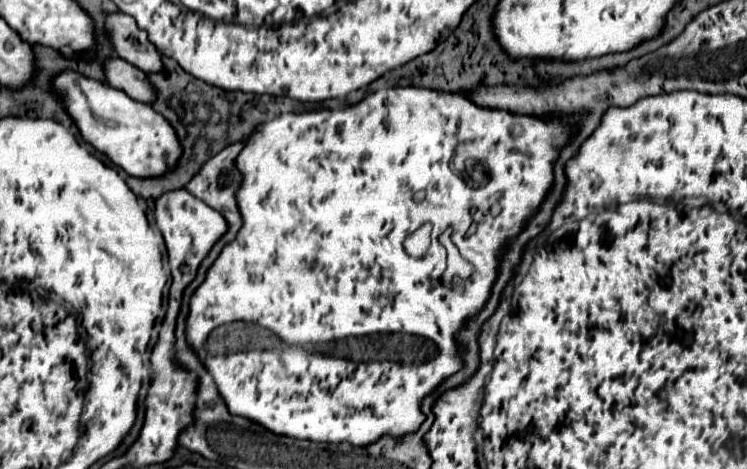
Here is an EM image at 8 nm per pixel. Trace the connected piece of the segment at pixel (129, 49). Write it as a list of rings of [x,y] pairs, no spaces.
[[[121,12],[109,14],[107,32],[111,36],[111,42],[117,50],[117,54],[123,60],[127,60],[135,68],[143,70],[145,74],[163,72],[159,50],[155,48],[155,44],[149,42],[147,32],[141,30],[131,16],[121,14]]]

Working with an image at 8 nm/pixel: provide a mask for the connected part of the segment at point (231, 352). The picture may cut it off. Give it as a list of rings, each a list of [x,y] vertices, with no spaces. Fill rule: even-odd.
[[[381,88],[375,94],[367,96],[355,106],[343,109],[319,109],[303,112],[303,114],[281,114],[275,120],[259,126],[259,130],[247,140],[245,148],[237,156],[237,168],[243,174],[241,192],[237,192],[239,210],[243,216],[243,228],[239,236],[229,242],[215,264],[209,268],[205,282],[195,290],[191,298],[191,312],[187,318],[187,340],[199,354],[201,362],[211,372],[219,394],[225,398],[229,412],[245,416],[273,434],[287,434],[299,440],[313,442],[351,442],[355,446],[365,446],[379,440],[383,434],[409,434],[415,432],[423,414],[419,410],[421,398],[435,390],[447,376],[455,374],[461,368],[461,348],[453,342],[455,332],[459,332],[465,322],[477,314],[495,282],[495,270],[499,258],[509,244],[509,238],[517,236],[525,222],[537,214],[539,204],[553,184],[553,162],[561,150],[561,144],[567,142],[571,126],[559,126],[559,118],[537,118],[537,116],[521,116],[505,110],[487,110],[469,102],[461,94],[451,92],[435,92],[427,88]],[[519,124],[523,132],[519,136],[511,134],[511,126]],[[423,190],[425,198],[417,202],[413,196]],[[423,224],[431,224],[431,242],[423,258],[413,258],[403,252],[403,242],[407,234],[415,232]],[[451,228],[451,240],[459,248],[461,256],[473,264],[473,274],[467,280],[457,278],[459,286],[443,286],[439,280],[445,272],[445,246],[439,242],[439,234]]]

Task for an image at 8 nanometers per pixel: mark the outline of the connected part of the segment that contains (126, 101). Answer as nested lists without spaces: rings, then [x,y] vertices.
[[[63,72],[53,82],[55,92],[63,98],[63,104],[83,138],[95,146],[95,150],[107,154],[117,166],[135,178],[159,178],[159,174],[171,170],[179,162],[179,138],[173,126],[149,104],[129,98],[125,92],[115,90],[103,82],[85,78],[75,72]]]

